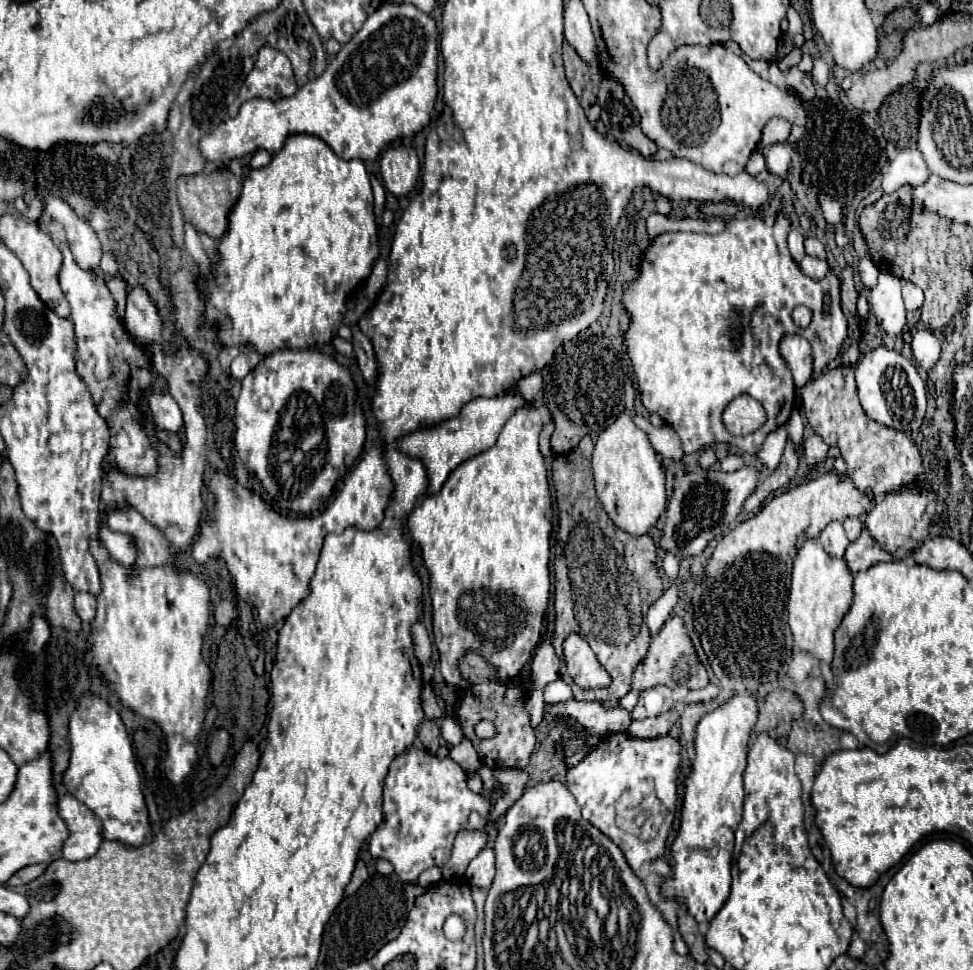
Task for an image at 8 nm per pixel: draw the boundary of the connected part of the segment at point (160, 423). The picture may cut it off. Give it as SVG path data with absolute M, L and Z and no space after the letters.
M154 390L148 396L148 406L154 416L154 424L158 430L166 432L180 432L182 428L182 412L176 404L176 400L168 392Z

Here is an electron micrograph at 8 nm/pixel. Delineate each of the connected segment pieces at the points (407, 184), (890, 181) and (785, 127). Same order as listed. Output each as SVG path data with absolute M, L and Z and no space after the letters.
M390 148L380 158L380 176L394 196L406 196L414 190L420 174L420 162L414 148Z
M900 150L896 158L888 164L884 180L882 180L882 190L884 194L890 194L898 190L904 184L924 184L930 178L930 170L926 166L924 156L918 150Z
M770 118L770 120L768 120L768 124L766 124L766 128L764 128L764 132L762 132L762 140L760 140L758 150L760 150L762 146L770 146L770 144L776 144L776 142L786 142L786 140L788 140L788 136L790 136L790 130L792 130L790 120L782 120L782 118Z

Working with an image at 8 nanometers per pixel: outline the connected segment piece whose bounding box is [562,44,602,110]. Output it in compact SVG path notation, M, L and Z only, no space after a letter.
M564 44L562 58L564 58L568 84L570 84L572 92L576 94L578 104L584 110L588 110L592 104L596 104L596 92L598 92L602 74L598 68L592 68L590 64L586 64L570 44Z

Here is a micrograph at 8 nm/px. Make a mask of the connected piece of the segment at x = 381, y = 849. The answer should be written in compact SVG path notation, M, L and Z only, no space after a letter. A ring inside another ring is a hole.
M412 746L404 754L394 758L394 762L390 764L390 770L384 780L384 820L376 828L376 832L370 836L368 850L370 850L372 858L388 860L394 866L394 872L400 876L402 882L416 884L418 876L424 870L428 870L432 866L442 868L450 860L452 844L454 844L454 838L458 836L458 832L462 832L462 830L472 832L472 830L486 828L490 808L492 808L492 804L488 798L484 798L482 794L474 794L468 788L466 772L452 758L436 758L430 752ZM472 814L480 816L478 826L470 826Z

